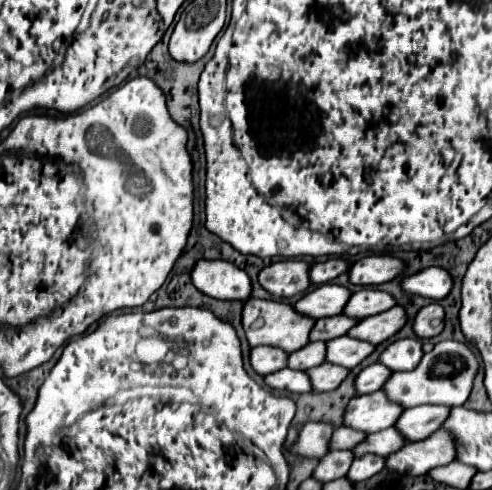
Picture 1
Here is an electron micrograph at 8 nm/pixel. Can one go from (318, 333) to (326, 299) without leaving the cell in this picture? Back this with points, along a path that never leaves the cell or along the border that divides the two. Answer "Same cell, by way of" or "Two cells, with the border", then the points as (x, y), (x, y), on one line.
Two cells, with the border (316, 319), (326, 318), (329, 316), (336, 316), (337, 314), (343, 313)

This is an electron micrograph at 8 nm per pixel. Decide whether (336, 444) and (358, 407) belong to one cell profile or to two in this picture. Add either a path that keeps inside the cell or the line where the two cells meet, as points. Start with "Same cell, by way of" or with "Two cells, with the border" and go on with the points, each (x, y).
Two cells, with the border (342, 427), (352, 428), (353, 430), (364, 432), (366, 435)

